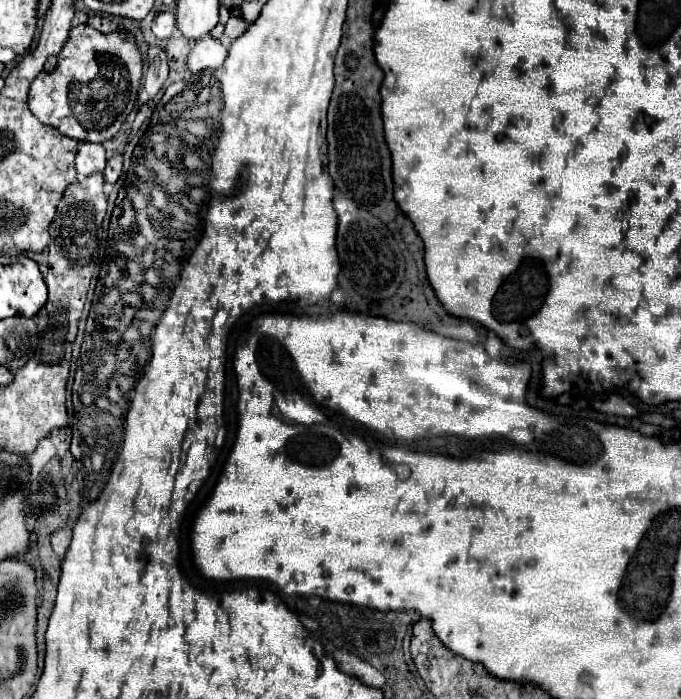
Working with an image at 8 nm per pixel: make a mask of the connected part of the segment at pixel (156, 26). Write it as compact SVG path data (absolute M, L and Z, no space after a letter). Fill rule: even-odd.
M166 10L166 12L158 12L154 22L152 22L152 32L156 34L158 40L164 40L164 38L170 38L172 32L176 28L176 14Z

